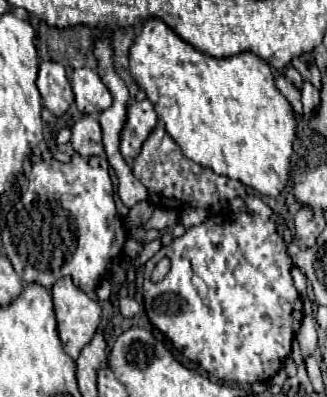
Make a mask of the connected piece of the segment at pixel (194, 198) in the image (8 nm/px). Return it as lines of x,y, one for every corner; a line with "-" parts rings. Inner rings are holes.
162,122
156,124
154,132
142,144
140,154
134,158
132,172
146,186
148,200
156,208
164,208
164,210
208,208
218,202
230,202
237,197
244,199
247,196
246,187
240,181
220,176
220,174
212,172
210,168
190,162
184,156
184,152
180,150
180,146
168,136

